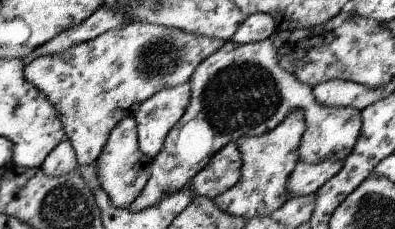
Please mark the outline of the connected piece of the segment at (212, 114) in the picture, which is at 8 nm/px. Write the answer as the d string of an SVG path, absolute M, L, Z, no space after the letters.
M270 38L244 45L228 40L214 56L204 59L188 83L192 91L191 105L171 129L162 151L151 161L150 179L129 210L143 212L158 205L164 197L182 191L228 144L243 137L272 133L291 113L301 111L306 118L306 131L299 146L300 162L314 165L328 158L345 160L362 135L361 110L333 108L316 101L311 86L282 69L279 53Z

